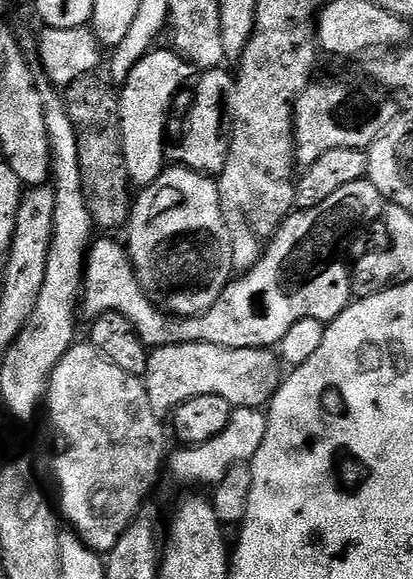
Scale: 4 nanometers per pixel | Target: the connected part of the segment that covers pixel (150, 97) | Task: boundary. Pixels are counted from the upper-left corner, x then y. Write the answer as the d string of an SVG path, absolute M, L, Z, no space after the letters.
M158 47L146 53L144 59L140 59L140 63L136 63L136 67L132 67L125 85L121 86L118 114L120 115L120 131L122 132L122 158L130 180L135 186L150 185L162 173L164 168L162 160L168 157L168 149L166 153L166 112L169 111L174 96L181 91L182 84L186 80L188 80L187 82L191 80L190 72L192 72L192 66L181 53L170 47L167 49Z

